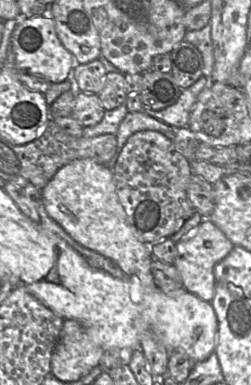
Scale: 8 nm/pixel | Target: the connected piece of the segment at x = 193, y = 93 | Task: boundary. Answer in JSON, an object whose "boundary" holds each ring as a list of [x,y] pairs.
{"boundary":[[[204,75],[192,86],[183,89],[177,102],[162,110],[152,110],[144,108],[144,112],[149,116],[165,122],[175,127],[188,127],[193,107],[198,99],[200,92],[210,82],[211,78]]]}

